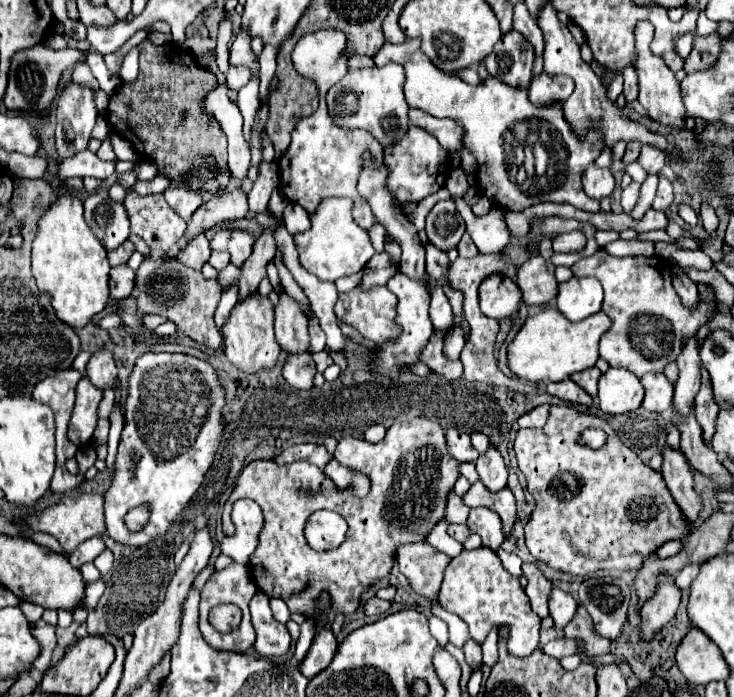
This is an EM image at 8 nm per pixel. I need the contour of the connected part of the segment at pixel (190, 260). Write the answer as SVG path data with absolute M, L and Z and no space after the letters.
M196 236L196 240L192 240L192 244L188 244L188 248L184 248L184 252L180 252L178 256L180 264L198 272L208 262L208 258L210 258L210 246L206 236Z

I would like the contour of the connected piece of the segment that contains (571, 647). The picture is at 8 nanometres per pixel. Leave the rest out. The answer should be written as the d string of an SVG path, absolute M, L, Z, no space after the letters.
M560 638L560 640L552 640L544 646L544 654L552 656L552 658L562 658L562 656L568 656L568 654L580 654L578 650L578 644L576 640L570 640L570 638Z

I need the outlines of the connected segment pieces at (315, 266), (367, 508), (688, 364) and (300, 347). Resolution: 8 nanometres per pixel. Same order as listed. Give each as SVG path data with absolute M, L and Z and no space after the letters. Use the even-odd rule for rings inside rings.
M328 198L310 216L310 230L294 234L294 244L300 250L300 264L324 282L336 282L338 278L358 274L374 254L368 232L352 218L352 208L354 202L350 198Z
M424 418L390 426L386 438L378 444L344 436L334 450L334 458L352 470L364 472L372 480L372 490L366 498L358 500L348 490L340 492L314 464L294 462L278 466L274 460L254 460L238 476L236 488L222 512L222 530L230 536L235 532L231 520L234 502L250 498L260 504L266 526L248 562L254 584L268 598L284 598L290 612L306 616L314 624L314 634L322 626L316 622L316 616L320 616L320 594L326 592L330 596L330 606L326 608L328 620L334 622L338 614L354 614L362 594L390 574L398 548L426 540L430 530L444 520L448 494L460 476L458 462L446 448L444 430ZM318 510L332 510L348 520L348 536L340 548L316 552L306 542L304 526L310 514Z
M696 338L688 340L684 352L676 358L680 376L674 384L674 408L682 418L688 418L694 406L694 396L700 388L700 356Z
M288 294L280 296L276 312L276 340L280 348L288 356L298 356L310 352L310 336L308 336L308 318L302 314L296 300Z

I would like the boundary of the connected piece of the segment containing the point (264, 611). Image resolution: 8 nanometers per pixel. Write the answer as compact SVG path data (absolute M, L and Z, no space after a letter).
M256 594L250 602L250 614L256 628L256 652L264 658L284 656L292 644L292 636L284 624L274 620L268 598Z

